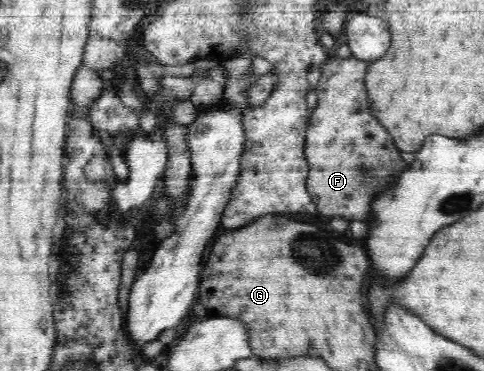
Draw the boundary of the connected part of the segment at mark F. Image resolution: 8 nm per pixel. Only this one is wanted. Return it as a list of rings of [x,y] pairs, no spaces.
[[[351,55],[346,59],[328,57],[321,65],[321,76],[315,90],[318,102],[308,115],[304,154],[309,168],[306,188],[317,207],[316,212],[325,217],[344,217],[349,221],[371,223],[373,199],[393,189],[399,175],[407,169],[401,153],[393,145],[393,139],[371,111],[371,101],[365,91],[365,76],[370,64]]]

